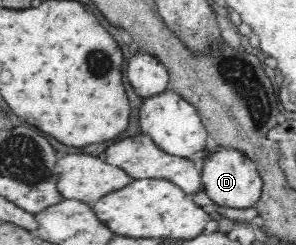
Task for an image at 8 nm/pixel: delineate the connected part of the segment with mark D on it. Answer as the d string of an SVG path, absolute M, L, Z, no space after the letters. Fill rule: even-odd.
M209 143L212 151L202 159L202 189L215 203L231 208L254 207L262 192L262 177L256 163L249 156L235 148L225 148Z

